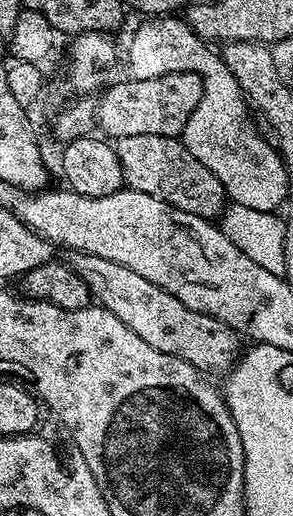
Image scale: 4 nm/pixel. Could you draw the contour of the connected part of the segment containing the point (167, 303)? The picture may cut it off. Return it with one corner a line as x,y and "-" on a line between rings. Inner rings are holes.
74,250
66,253
65,262
85,282
85,286
91,292
92,301
98,307
109,310
114,316
121,318
121,322
125,322
125,326
129,326
129,330
133,330
137,338
149,342
153,350
173,354
204,374
226,374
235,367
241,355
241,336
225,322
209,314
189,310
185,302
161,290
161,286
153,286
149,278
141,278
141,274
129,270
129,266
121,266
121,262
97,258
97,254
85,254

